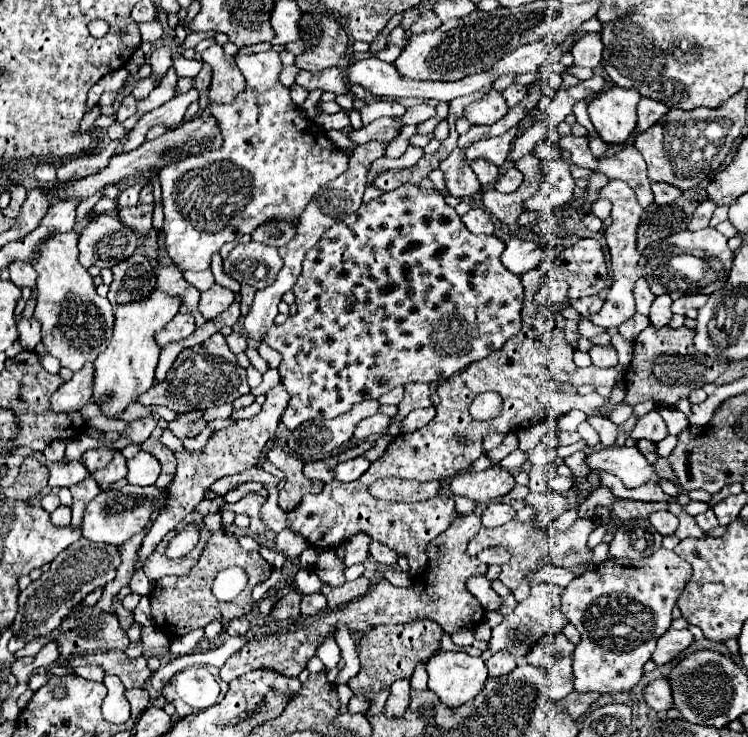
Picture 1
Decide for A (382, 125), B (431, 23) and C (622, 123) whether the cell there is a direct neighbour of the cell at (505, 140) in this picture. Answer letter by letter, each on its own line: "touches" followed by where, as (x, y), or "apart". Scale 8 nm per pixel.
A: apart
B: apart
C: apart

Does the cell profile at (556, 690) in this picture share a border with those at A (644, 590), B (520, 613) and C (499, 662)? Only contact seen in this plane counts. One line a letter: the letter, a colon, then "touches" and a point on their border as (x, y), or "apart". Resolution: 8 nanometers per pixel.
A: touches (572, 674)
B: apart
C: apart

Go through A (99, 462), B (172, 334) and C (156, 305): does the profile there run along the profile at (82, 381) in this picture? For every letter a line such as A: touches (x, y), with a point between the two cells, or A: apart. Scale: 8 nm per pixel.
A: apart
B: apart
C: touches (92, 381)

